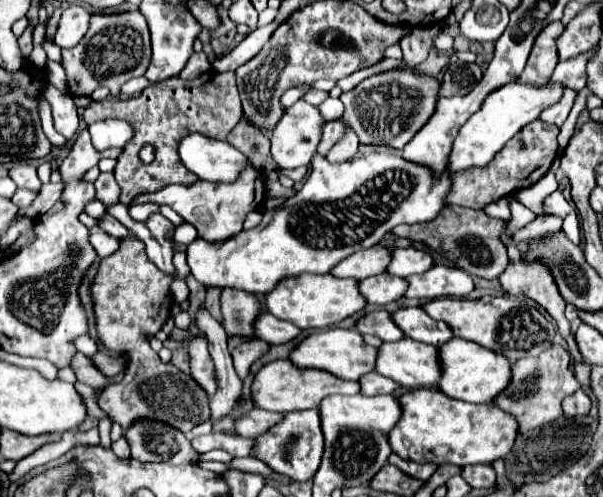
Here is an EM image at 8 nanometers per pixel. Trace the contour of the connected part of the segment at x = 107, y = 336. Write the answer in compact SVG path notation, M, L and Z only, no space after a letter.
M134 231L120 241L120 247L110 257L100 261L98 273L92 279L90 295L94 301L92 309L96 315L98 339L102 347L126 355L122 381L104 389L98 405L112 421L120 423L122 429L132 425L136 419L150 417L188 433L192 427L210 419L208 395L194 383L190 375L184 375L172 363L162 363L158 353L154 353L148 343L148 337L160 331L172 313L172 281L172 275L160 271L148 259L144 243L134 235Z

